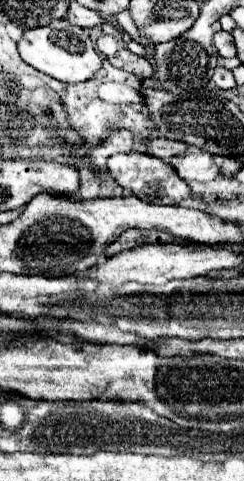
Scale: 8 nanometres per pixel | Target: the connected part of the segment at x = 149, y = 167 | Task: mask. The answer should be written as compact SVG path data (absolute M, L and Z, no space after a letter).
M113 154L107 160L109 176L123 188L131 190L139 200L149 202L149 204L167 204L167 206L177 206L181 200L185 200L191 194L191 188L177 176L173 166L165 164L163 160L157 160L149 154Z

